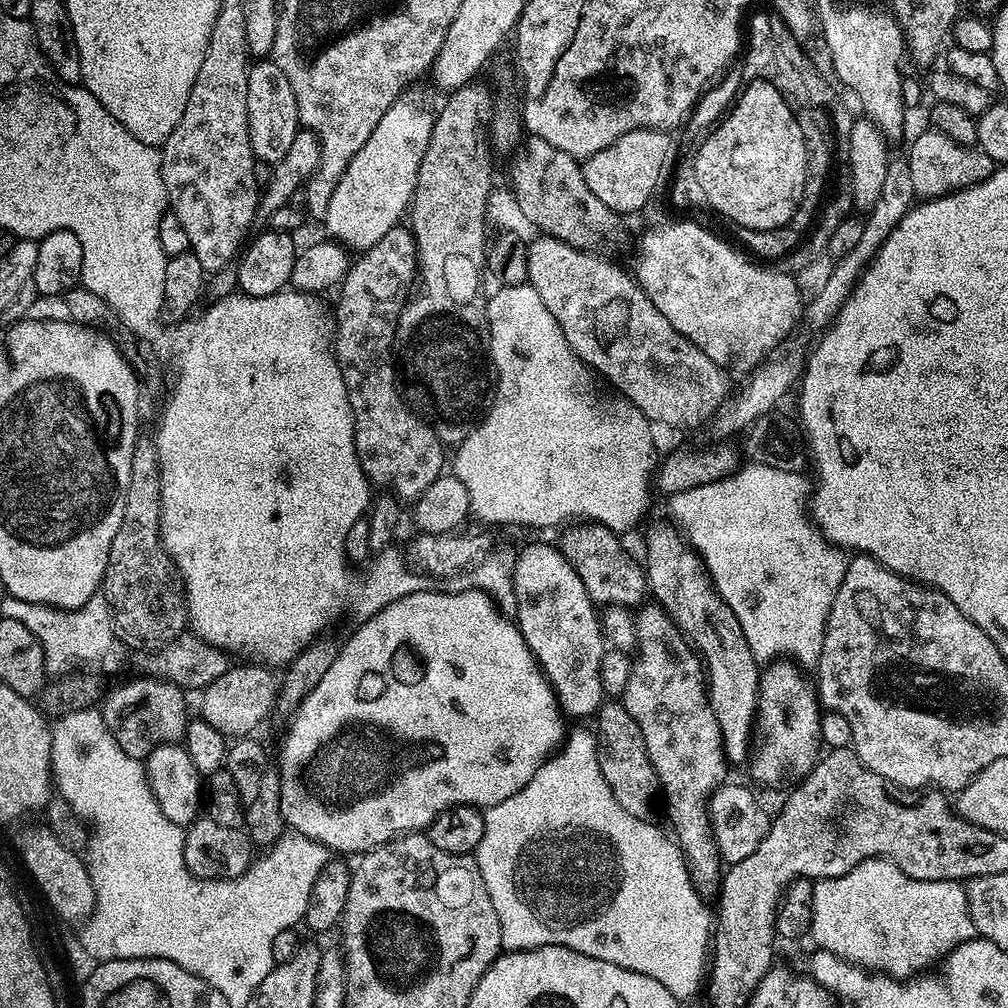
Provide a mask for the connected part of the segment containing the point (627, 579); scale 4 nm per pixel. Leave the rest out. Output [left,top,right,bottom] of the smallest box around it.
[558,522,646,606]

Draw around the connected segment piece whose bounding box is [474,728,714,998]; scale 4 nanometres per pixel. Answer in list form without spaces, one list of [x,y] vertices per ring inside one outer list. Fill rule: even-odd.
[[[576,728],[567,733],[566,739],[563,741],[562,747],[555,754],[545,760],[534,774],[534,778],[530,778],[530,782],[526,782],[526,786],[522,786],[522,790],[518,790],[518,794],[514,794],[510,798],[506,798],[506,802],[498,802],[498,806],[493,808],[483,809],[484,813],[484,829],[482,830],[482,842],[477,846],[474,853],[474,859],[478,870],[482,874],[482,882],[486,882],[486,894],[490,894],[490,902],[494,902],[494,910],[500,912],[498,918],[498,926],[500,927],[500,947],[501,949],[510,952],[523,952],[525,948],[541,948],[542,946],[562,946],[578,950],[578,954],[586,954],[590,958],[598,958],[602,962],[614,962],[614,966],[622,966],[626,970],[636,970],[638,974],[646,974],[650,978],[654,978],[658,982],[668,985],[668,989],[675,992],[677,997],[685,998],[684,996],[692,995],[698,988],[698,980],[702,972],[702,964],[706,962],[706,955],[710,950],[710,937],[714,932],[714,916],[704,905],[705,897],[701,895],[695,884],[692,883],[692,876],[688,873],[688,861],[684,859],[684,853],[680,850],[680,845],[667,831],[663,832],[660,828],[655,828],[652,822],[648,820],[639,820],[634,818],[634,814],[626,814],[626,810],[622,810],[622,806],[618,806],[618,802],[614,798],[614,793],[610,790],[610,786],[606,786],[606,778],[602,778],[602,766],[598,766],[598,750],[596,749],[596,733],[584,728]]]

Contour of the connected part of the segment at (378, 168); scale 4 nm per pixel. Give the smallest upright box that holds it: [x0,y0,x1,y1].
[322,98,433,250]

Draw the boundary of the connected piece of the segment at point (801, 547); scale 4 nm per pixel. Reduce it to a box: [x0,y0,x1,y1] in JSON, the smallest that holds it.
[671,462,848,665]

